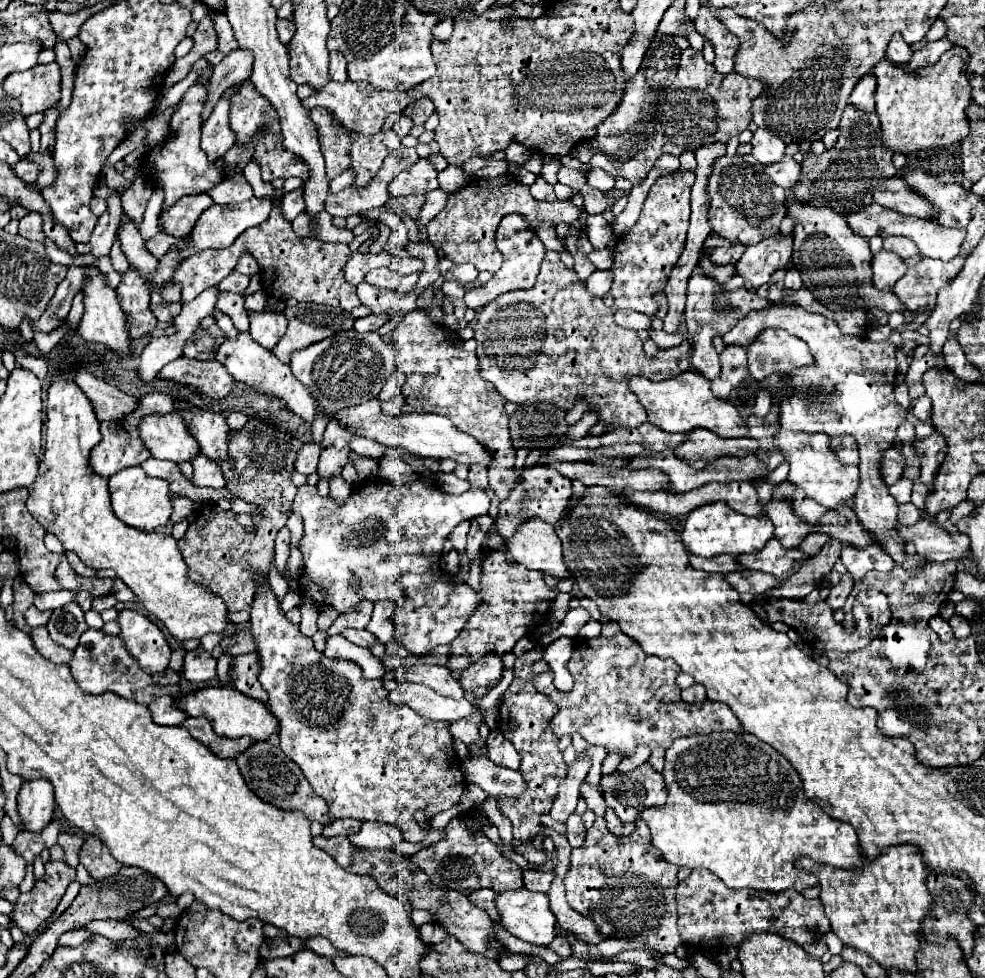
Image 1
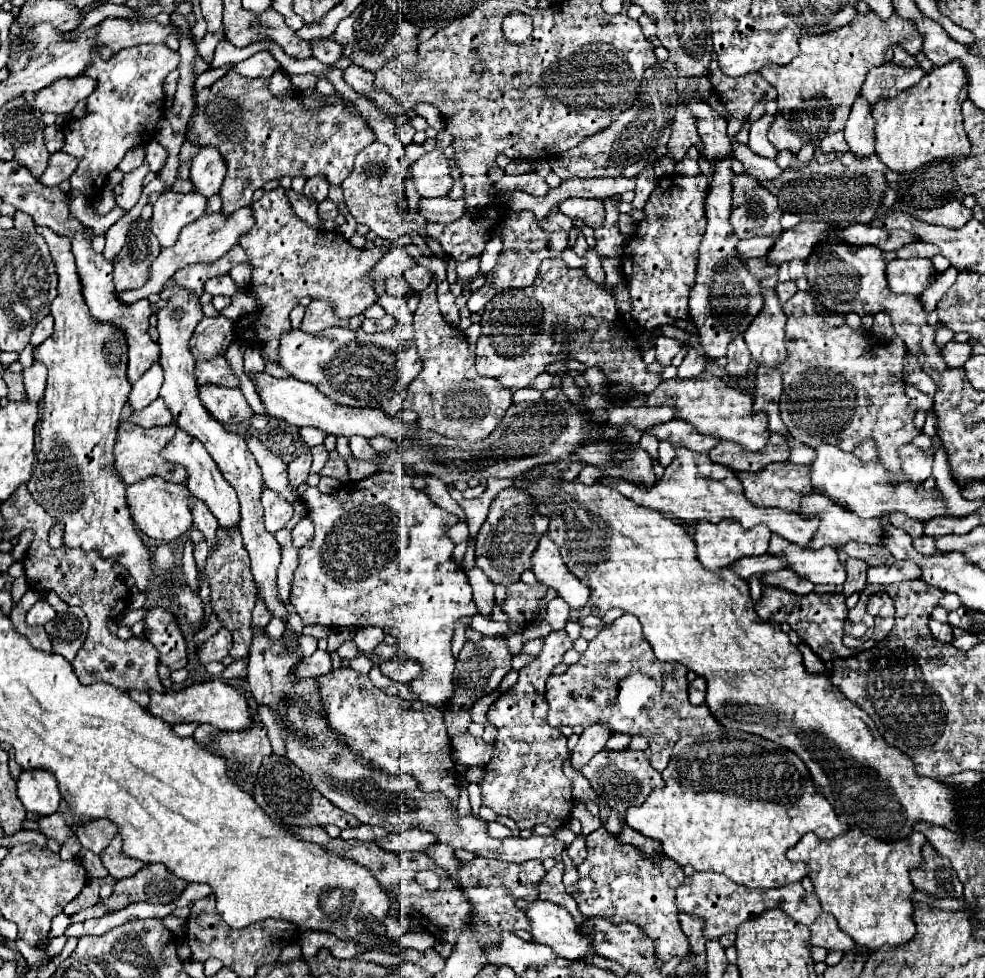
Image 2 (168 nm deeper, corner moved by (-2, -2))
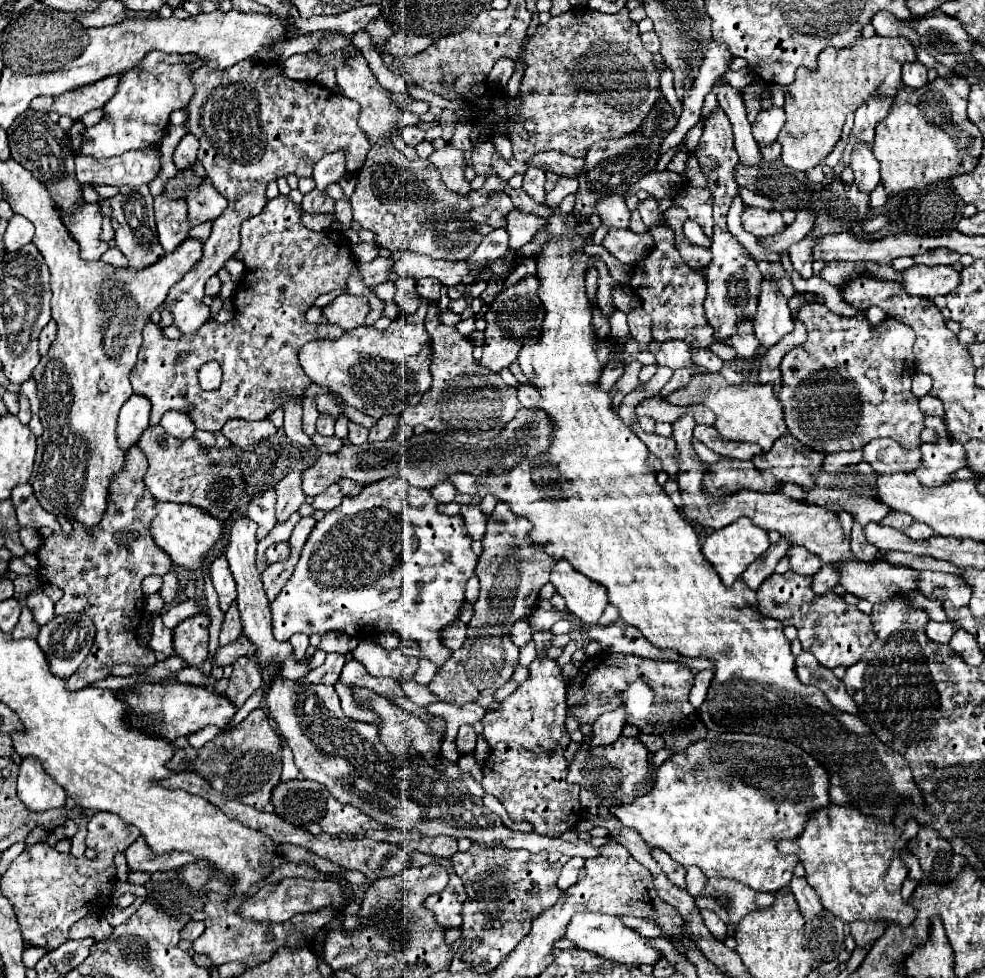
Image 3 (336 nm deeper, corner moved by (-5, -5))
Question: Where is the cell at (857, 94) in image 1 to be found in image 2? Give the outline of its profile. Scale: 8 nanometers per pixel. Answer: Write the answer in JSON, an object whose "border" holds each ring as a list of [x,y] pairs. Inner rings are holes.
{"border":[[[856,98],[844,128],[844,138],[856,158],[868,158],[874,154],[874,122],[870,112],[872,108],[866,106],[862,98]]]}

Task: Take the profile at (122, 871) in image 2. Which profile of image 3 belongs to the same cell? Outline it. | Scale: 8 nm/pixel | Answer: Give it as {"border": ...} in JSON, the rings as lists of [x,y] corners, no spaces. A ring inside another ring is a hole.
{"border":[[[141,837],[125,849],[125,857],[127,857],[129,871],[147,871],[147,873],[169,871],[195,861],[189,853],[165,853],[157,857],[155,853],[149,851],[149,847],[145,845],[145,839]]]}

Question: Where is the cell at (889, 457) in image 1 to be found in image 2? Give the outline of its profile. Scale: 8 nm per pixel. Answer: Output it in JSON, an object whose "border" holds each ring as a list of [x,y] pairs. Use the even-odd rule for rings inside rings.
{"border":[[[932,440],[930,450],[922,450],[914,444],[905,444],[899,448],[902,469],[912,478],[914,484],[922,484],[932,476],[934,452],[940,448],[940,440]]]}

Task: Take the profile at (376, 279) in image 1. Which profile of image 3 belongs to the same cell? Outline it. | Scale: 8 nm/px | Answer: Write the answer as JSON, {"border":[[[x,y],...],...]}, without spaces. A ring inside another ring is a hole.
{"border":[[[399,277],[397,283],[397,295],[395,295],[395,301],[397,305],[401,307],[403,313],[413,313],[417,311],[417,307],[421,305],[421,297],[417,295],[415,291],[415,279],[409,279],[409,277]]]}

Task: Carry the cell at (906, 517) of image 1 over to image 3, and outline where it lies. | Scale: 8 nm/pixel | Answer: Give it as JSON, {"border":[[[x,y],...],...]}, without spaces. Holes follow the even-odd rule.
{"border":[[[891,511],[883,521],[881,521],[883,525],[889,525],[889,527],[895,527],[895,529],[907,529],[911,523],[913,523],[913,519],[909,517],[909,515],[905,515],[905,513],[897,513],[897,511]]]}

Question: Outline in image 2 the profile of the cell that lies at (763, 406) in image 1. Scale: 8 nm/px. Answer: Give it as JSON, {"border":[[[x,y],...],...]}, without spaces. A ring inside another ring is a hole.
{"border":[[[762,288],[764,308],[754,318],[744,334],[744,340],[752,352],[752,358],[760,366],[778,366],[786,358],[784,348],[784,324],[786,314],[782,312],[782,302],[772,288]]]}

